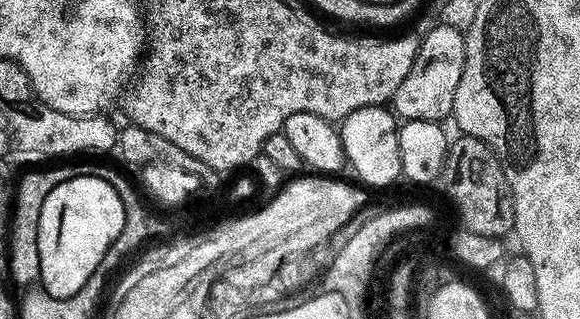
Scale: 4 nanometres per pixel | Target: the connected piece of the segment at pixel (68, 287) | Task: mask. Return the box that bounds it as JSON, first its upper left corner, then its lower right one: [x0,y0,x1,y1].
[37,174,126,300]

